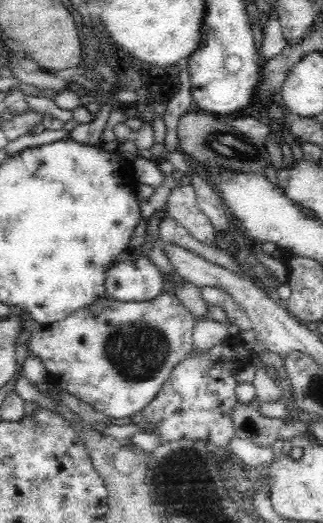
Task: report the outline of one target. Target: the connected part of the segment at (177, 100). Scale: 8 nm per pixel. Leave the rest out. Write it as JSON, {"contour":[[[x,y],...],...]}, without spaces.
{"contour":[[[179,75],[180,91],[173,97],[164,110],[164,120],[166,123],[165,145],[167,152],[174,151],[179,147],[178,122],[183,114],[194,107],[192,94],[190,93],[191,79],[189,75]]]}

